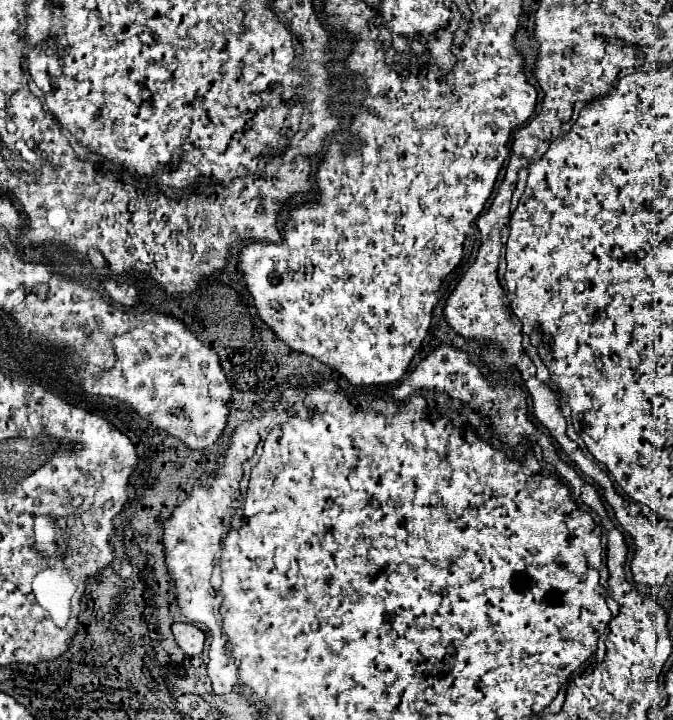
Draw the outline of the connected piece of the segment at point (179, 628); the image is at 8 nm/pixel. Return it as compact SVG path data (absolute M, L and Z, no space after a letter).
M173 624L173 636L185 654L201 654L205 646L205 632L193 624Z

